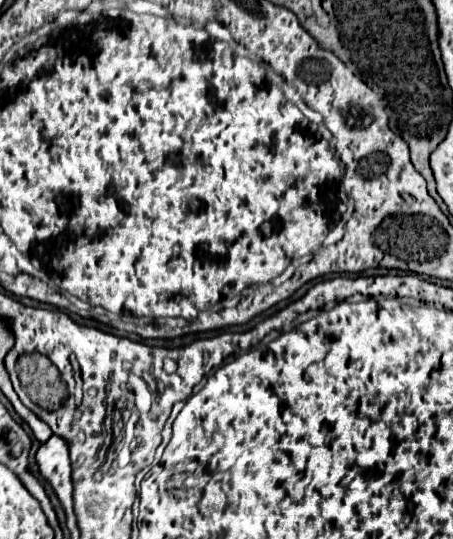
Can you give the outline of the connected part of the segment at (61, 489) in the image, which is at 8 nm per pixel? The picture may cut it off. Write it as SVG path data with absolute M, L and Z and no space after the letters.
M51 436L45 444L39 446L35 460L39 466L39 474L53 488L57 500L61 502L63 512L69 514L69 506L73 502L71 500L73 484L71 484L71 462L69 462L67 444L61 438Z

